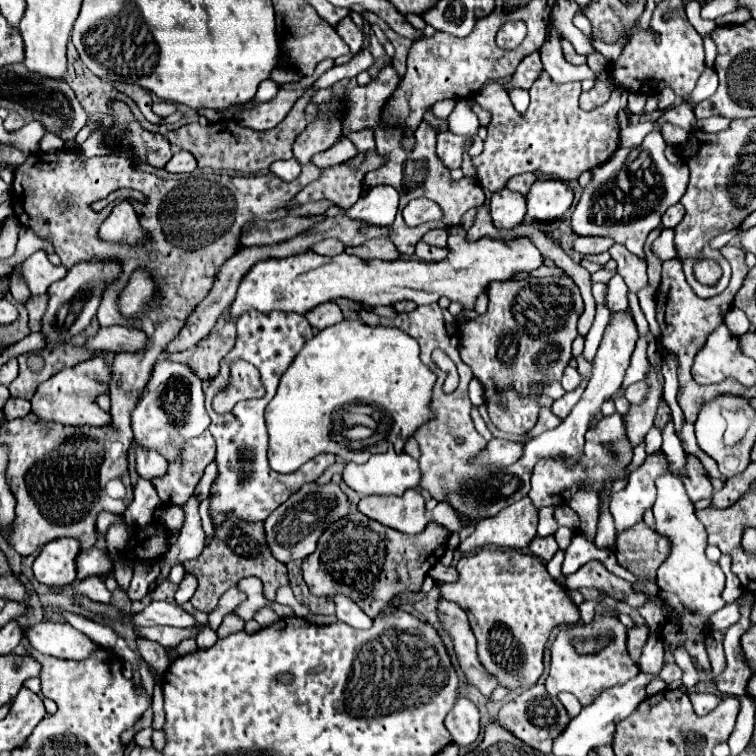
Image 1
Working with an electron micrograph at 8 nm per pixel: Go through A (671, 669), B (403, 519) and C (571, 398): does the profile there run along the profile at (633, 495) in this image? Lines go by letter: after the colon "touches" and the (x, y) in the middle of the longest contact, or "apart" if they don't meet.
A: apart
B: apart
C: apart

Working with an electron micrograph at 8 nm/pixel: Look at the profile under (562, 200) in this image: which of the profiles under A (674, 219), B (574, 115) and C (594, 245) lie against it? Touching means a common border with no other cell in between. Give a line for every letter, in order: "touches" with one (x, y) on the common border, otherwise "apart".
A: apart
B: touches (560, 179)
C: apart

